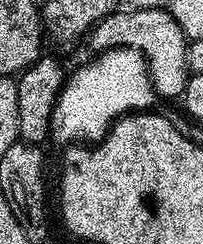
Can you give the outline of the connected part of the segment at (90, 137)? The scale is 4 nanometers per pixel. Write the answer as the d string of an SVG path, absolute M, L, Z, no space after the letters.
M115 47L93 58L64 80L51 114L50 138L53 141L60 140L63 145L99 142L119 118L148 110L157 100L150 68L139 51L131 47Z

